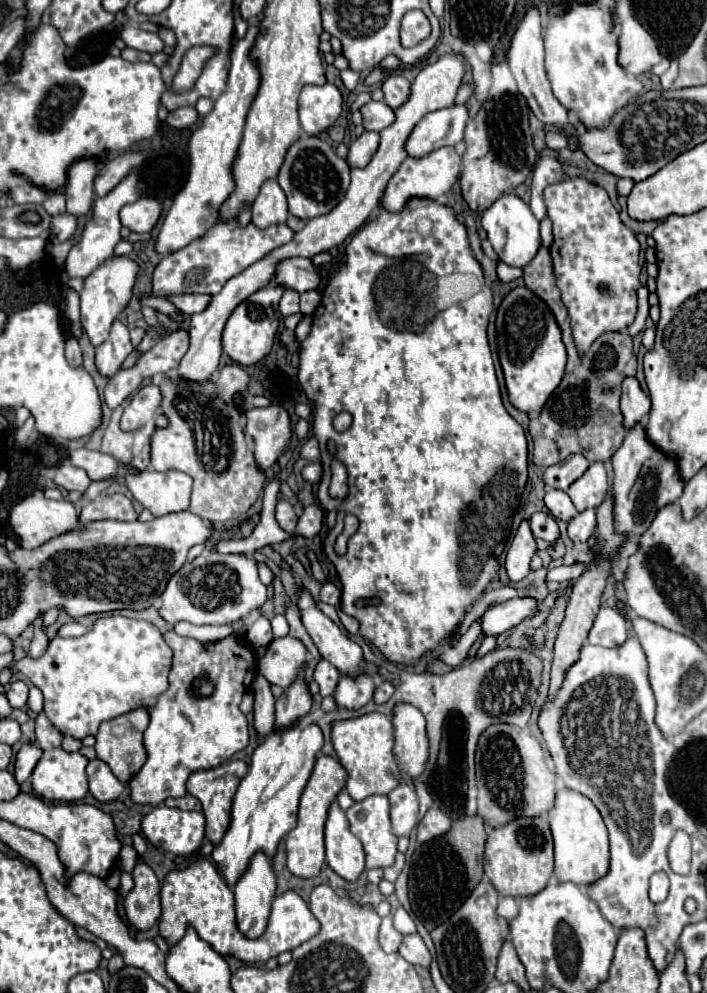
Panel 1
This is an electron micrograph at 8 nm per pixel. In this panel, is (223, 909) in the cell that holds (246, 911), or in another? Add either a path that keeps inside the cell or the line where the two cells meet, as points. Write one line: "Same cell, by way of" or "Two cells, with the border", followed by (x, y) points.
Two cells, with the border (231, 886), (232, 893), (234, 893), (237, 924), (239, 930), (247, 938), (260, 938), (264, 934), (269, 921), (270, 909), (276, 895)

